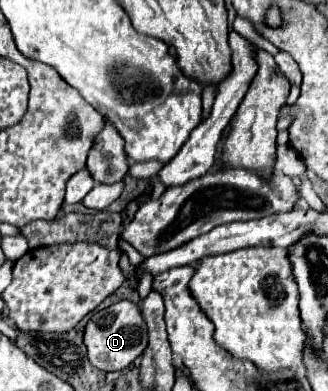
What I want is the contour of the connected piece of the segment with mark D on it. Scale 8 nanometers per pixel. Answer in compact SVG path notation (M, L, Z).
M122 300L104 310L92 314L84 330L84 344L88 348L90 364L94 364L102 372L116 372L124 370L130 362L134 362L146 348L146 322L136 304Z

